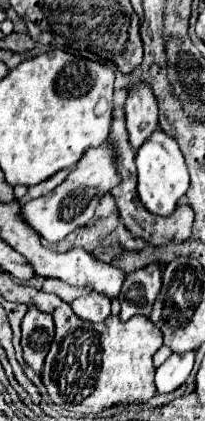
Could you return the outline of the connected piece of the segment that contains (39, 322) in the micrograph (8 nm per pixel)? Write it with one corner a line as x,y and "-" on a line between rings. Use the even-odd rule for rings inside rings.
29,307
27,315
21,321
21,347
25,363
35,371
41,373
45,355
49,353
49,345
53,341
55,327
53,317
49,313
41,313
35,307

